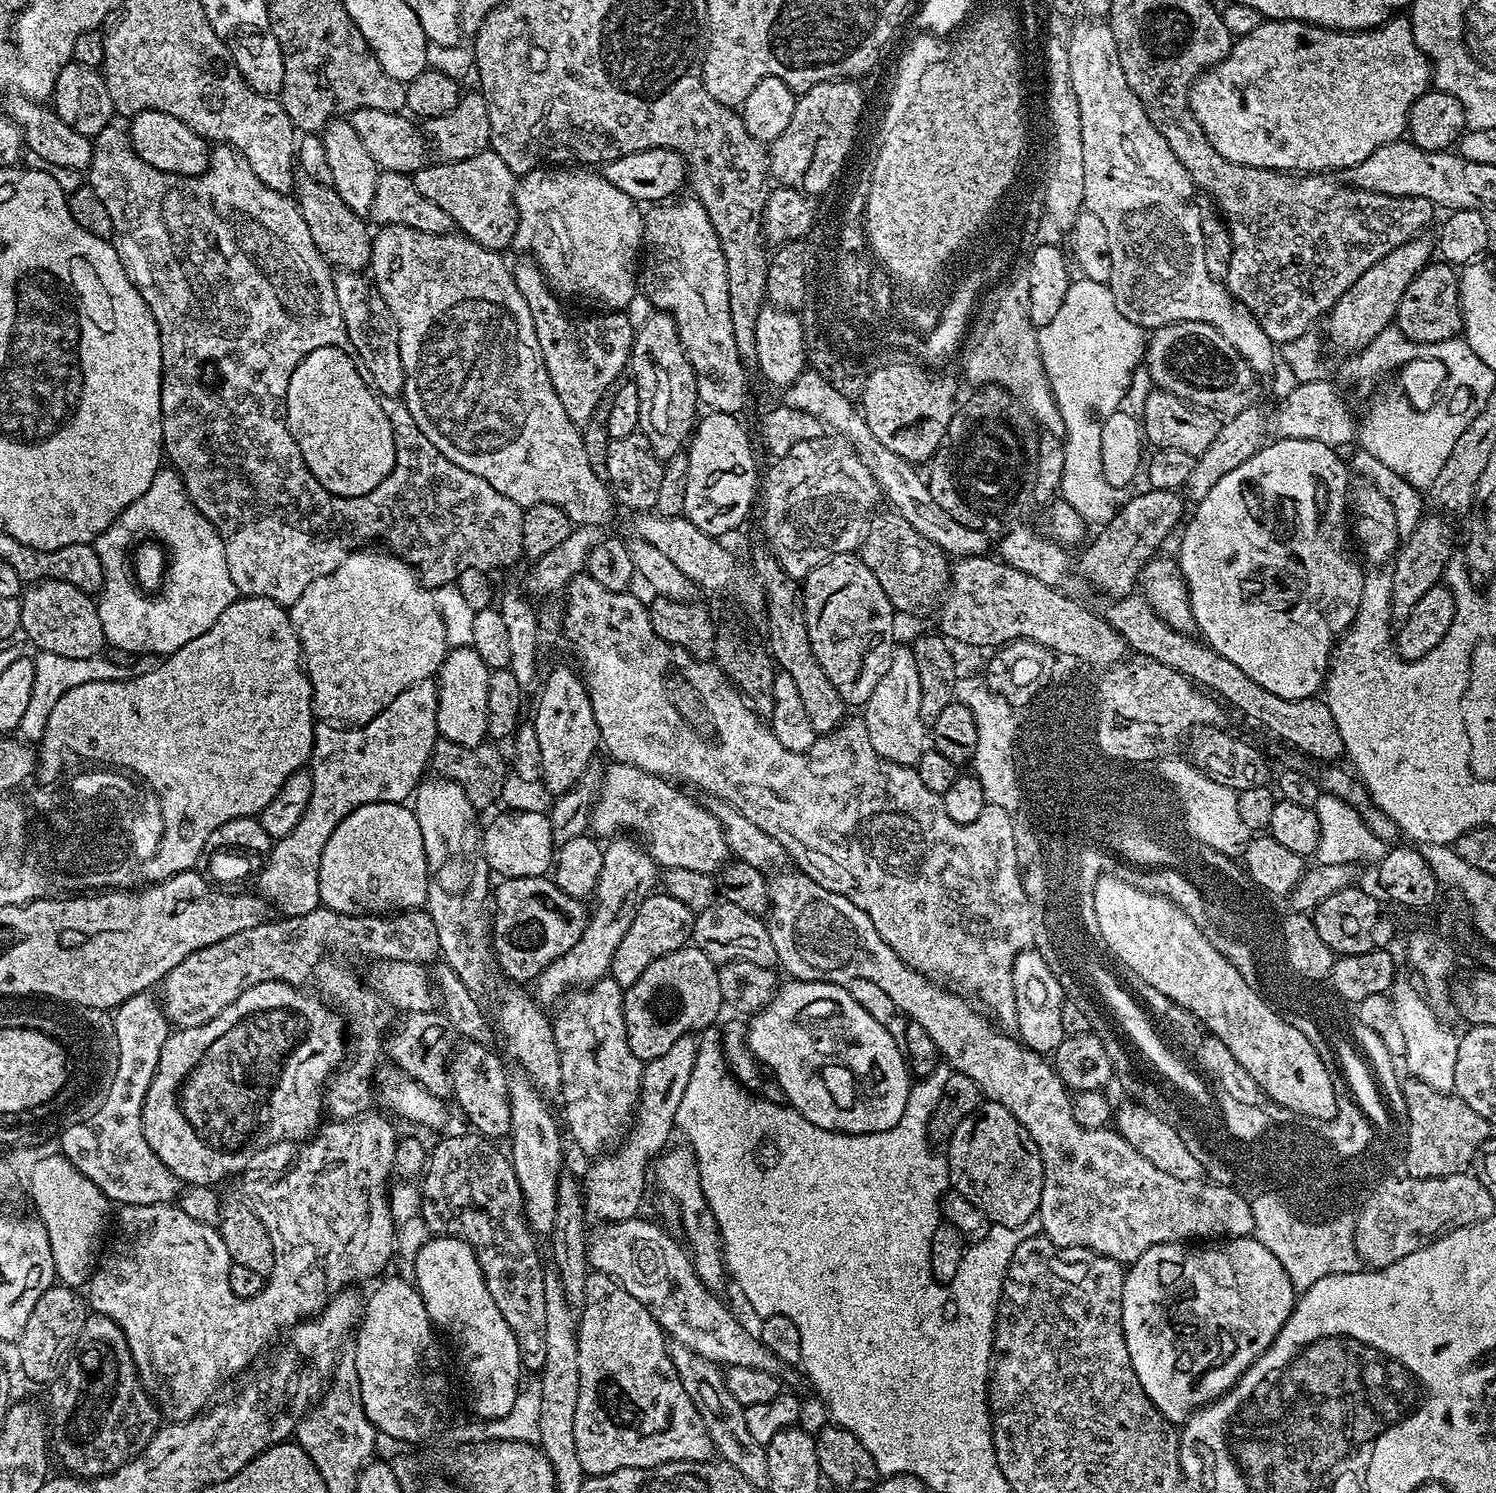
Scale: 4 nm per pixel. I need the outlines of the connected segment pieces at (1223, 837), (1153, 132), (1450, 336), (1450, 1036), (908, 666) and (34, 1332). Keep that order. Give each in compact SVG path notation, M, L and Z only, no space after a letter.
M1176 758L1161 759L1158 769L1167 773L1167 778L1175 780L1180 792L1183 793L1191 829L1208 844L1221 848L1223 854L1233 858L1239 857L1250 839L1250 833L1246 822L1242 822L1242 818L1238 815L1238 798L1235 790L1222 786L1222 782L1214 782L1214 778L1210 778L1207 772L1201 771L1187 759L1184 759L1185 761L1172 759Z
M1080 18L1071 26L1073 26L1072 33L1066 36L1066 43L1070 58L1070 75L1073 78L1074 91L1078 94L1078 103L1082 114L1082 153L1086 178L1084 208L1094 213L1102 221L1102 226L1106 226L1106 235L1110 237L1110 278L1107 285L1114 294L1114 302L1118 306L1118 310L1122 310L1122 314L1126 314L1126 318L1130 318L1130 322L1140 325L1145 330L1155 330L1164 324L1177 324L1183 320L1206 322L1210 326L1214 326L1214 330L1218 330L1218 334L1222 334L1222 338L1226 338L1226 342L1230 342L1230 346L1234 346L1234 350L1238 350L1238 354L1242 354L1242 358L1246 358L1248 365L1256 371L1257 377L1264 378L1264 376L1270 375L1276 360L1278 364L1277 345L1272 343L1266 330L1262 330L1262 326L1258 326L1258 322L1241 306L1240 302L1228 293L1227 287L1221 281L1219 284L1212 277L1212 272L1208 269L1208 256L1204 253L1204 228L1200 225L1200 208L1192 201L1194 185L1190 174L1186 170L1186 166L1182 166L1182 162L1178 162L1178 158L1174 158L1174 150L1170 150L1170 142L1166 142L1166 138L1162 138L1162 134L1158 134L1154 122L1150 122L1142 102L1138 102L1138 94L1134 94L1134 90L1130 90L1130 86L1126 82L1126 74L1122 70L1122 62L1118 62L1118 46L1114 42L1112 29L1100 18Z
M1430 262L1406 286L1406 294L1398 302L1395 327L1416 344L1437 344L1455 340L1463 333L1463 310L1460 308L1460 277L1457 269L1447 262Z
M1400 974L1390 989L1394 1018L1398 1018L1398 1027L1402 1030L1404 1039L1402 1063L1408 1067L1407 1075L1411 1079L1426 1082L1426 1086L1434 1086L1434 1090L1439 1092L1451 1093L1454 1089L1454 1065L1458 1062L1460 1042L1457 1033L1452 1033L1436 1017L1435 1010L1428 1005L1427 998L1423 996L1425 993L1417 988L1404 977L1404 974Z
M893 647L890 670L882 674L882 682L874 686L874 694L862 705L862 719L866 734L870 734L870 746L890 762L915 766L926 751L926 726L922 722L920 707L922 690L918 686L918 666L914 662L911 647Z
M67 1286L48 1288L46 1294L38 1298L38 1303L26 1321L26 1330L22 1330L20 1339L15 1345L25 1378L44 1386L51 1385L53 1380L58 1379L61 1370L67 1366L72 1356L72 1348L89 1315L85 1297L77 1289Z

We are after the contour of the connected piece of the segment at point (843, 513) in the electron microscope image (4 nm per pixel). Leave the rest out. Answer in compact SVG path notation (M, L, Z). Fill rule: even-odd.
M823 434L810 438L809 441L800 442L788 454L775 457L771 462L773 463L772 469L765 476L763 473L762 476L762 499L758 504L758 512L760 508L760 524L764 527L765 538L768 539L767 547L782 566L782 570L786 570L786 574L790 574L795 580L803 581L810 570L814 570L819 564L829 560L831 556L837 556L843 552L855 553L860 547L861 540L864 539L864 530L868 527L870 517L877 511L876 503L882 500L882 493L876 484L876 479L872 476L872 471L862 462L862 458L852 447L851 442L839 434Z

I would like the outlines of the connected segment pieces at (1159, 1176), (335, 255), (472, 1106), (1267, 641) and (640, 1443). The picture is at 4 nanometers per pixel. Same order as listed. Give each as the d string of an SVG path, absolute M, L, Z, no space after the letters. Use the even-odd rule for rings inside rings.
M780 870L771 877L768 885L768 893L772 907L770 909L770 938L774 941L774 950L779 967L784 967L787 974L794 980L817 980L823 984L843 984L847 986L852 979L864 978L872 979L879 989L884 990L894 1002L897 1013L903 1014L911 1023L922 1026L922 1030L926 1030L926 1034L930 1034L930 1038L934 1038L934 1046L938 1046L941 1057L948 1061L955 1071L966 1074L970 1078L974 1078L974 1082L978 1082L981 1093L991 1103L1001 1104L1006 1106L1006 1110L1010 1110L1014 1114L1014 1118L1018 1118L1018 1122L1023 1128L1028 1131L1032 1141L1038 1146L1040 1157L1044 1163L1044 1189L1042 1190L1042 1198L1040 1199L1040 1210L1038 1219L1043 1235L1050 1238L1050 1242L1054 1242L1060 1248L1069 1248L1070 1246L1082 1246L1094 1250L1103 1256L1114 1258L1120 1264L1131 1266L1138 1257L1146 1254L1146 1250L1150 1250L1150 1246L1158 1246L1159 1244L1179 1244L1181 1242L1197 1241L1208 1242L1213 1238L1235 1238L1238 1236L1252 1236L1254 1226L1254 1214L1252 1213L1252 1205L1247 1199L1243 1200L1235 1191L1235 1187L1215 1184L1211 1182L1201 1182L1200 1180L1179 1180L1174 1178L1174 1174L1166 1174L1166 1170L1158 1170L1158 1166L1154 1166L1154 1162L1146 1162L1146 1158L1142 1158L1142 1154L1138 1154L1138 1150L1134 1150L1134 1146L1130 1146L1130 1142L1126 1142L1126 1138L1122 1138L1119 1132L1111 1127L1103 1128L1083 1128L1078 1126L1078 1122L1074 1122L1074 1114L1072 1113L1072 1096L1069 1089L1064 1087L1064 1084L1056 1076L1056 1069L1051 1063L1048 1064L1043 1055L1039 1052L1032 1052L1024 1047L1019 1039L1012 1040L1007 1031L1001 1030L987 1015L979 1016L959 991L948 990L952 992L943 992L941 985L935 979L929 978L917 968L909 968L904 960L897 954L896 951L882 938L882 934L878 934L878 930L874 930L874 922L870 922L870 918L862 910L858 910L858 906L854 906L854 902L850 902L850 898L846 898L842 894L834 894L834 890L826 890L826 886L818 886L818 882L814 882L809 876L804 875L799 870L786 872Z
M301 175L294 185L294 199L310 230L310 238L314 238L314 246L318 246L333 269L363 273L371 265L373 229L361 213L350 210L350 206L338 198L331 184L314 182L314 178Z
M464 1042L455 1049L450 1060L450 1092L460 1103L464 1116L473 1124L475 1131L485 1138L497 1138L496 1136L507 1137L512 1130L512 1123L508 1117L508 1082L509 1073L504 1073L504 1064L492 1053L491 1047Z
M1273 439L1271 442L1265 443L1264 447L1258 449L1250 458L1246 458L1246 462L1242 462L1242 466L1238 466L1234 470L1230 470L1230 474L1226 474L1226 478L1220 479L1215 484L1214 490L1210 490L1210 494L1206 494L1206 498L1202 498L1195 505L1196 513L1183 525L1184 537L1180 540L1180 556L1178 555L1178 563L1180 573L1184 576L1184 581L1188 587L1190 594L1190 606L1192 613L1196 619L1196 627L1199 635L1206 641L1208 647L1215 650L1222 658L1230 658L1230 662L1234 662L1234 666L1238 666L1238 670L1242 670L1250 678L1254 678L1254 682L1258 682L1258 686L1266 686L1266 690L1270 690L1270 694L1278 694L1278 698L1306 698L1307 696L1316 696L1321 691L1324 678L1328 670L1330 661L1334 656L1334 645L1337 643L1338 637L1347 632L1348 627L1352 625L1352 620L1358 614L1358 602L1362 602L1362 582L1366 575L1365 569L1360 569L1356 565L1356 560L1352 557L1352 552L1348 549L1348 540L1350 544L1350 516L1346 509L1350 504L1350 483L1348 484L1348 468L1340 461L1341 453L1330 447L1329 444L1323 444L1317 440L1278 440Z
M593 1271L586 1282L586 1302L583 1312L578 1316L578 1410L574 1410L574 1446L578 1446L578 1462L582 1462L582 1470L589 1477L605 1476L614 1470L623 1468L653 1468L666 1462L679 1460L707 1460L714 1449L706 1434L706 1426L702 1426L702 1414L694 1410L694 1402L690 1402L690 1394L682 1390L682 1382L674 1370L674 1362L668 1353L669 1341L660 1323L652 1317L650 1310L634 1298L622 1287L613 1276Z

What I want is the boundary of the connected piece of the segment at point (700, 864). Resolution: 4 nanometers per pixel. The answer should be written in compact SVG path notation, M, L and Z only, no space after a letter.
M612 762L609 765L600 788L598 784L592 806L590 828L597 837L635 834L639 843L664 870L682 867L716 874L729 863L730 851L724 828L704 804L695 804L690 797L683 796L675 788L677 785L665 777L652 776L633 764Z

